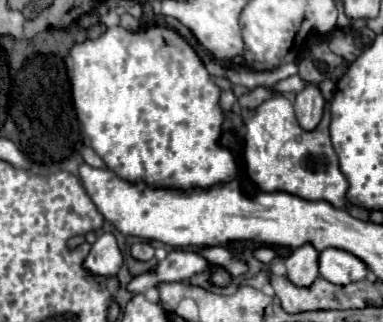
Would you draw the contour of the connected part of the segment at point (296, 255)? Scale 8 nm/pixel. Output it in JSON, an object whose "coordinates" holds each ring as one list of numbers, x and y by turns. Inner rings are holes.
{"coordinates":[[312,245,294,249,286,259,286,277,298,287,310,287,318,279,318,251]]}

